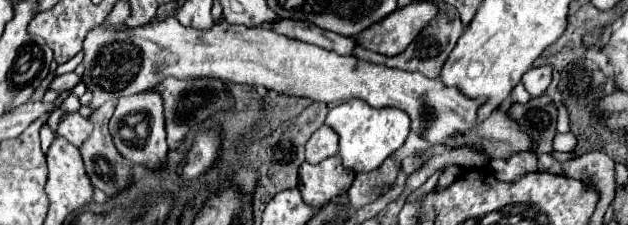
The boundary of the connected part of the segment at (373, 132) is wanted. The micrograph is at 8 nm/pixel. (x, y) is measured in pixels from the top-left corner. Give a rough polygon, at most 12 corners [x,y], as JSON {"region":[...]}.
{"region":[[351,99],[325,125],[343,167],[367,173],[405,143],[411,119]]}

